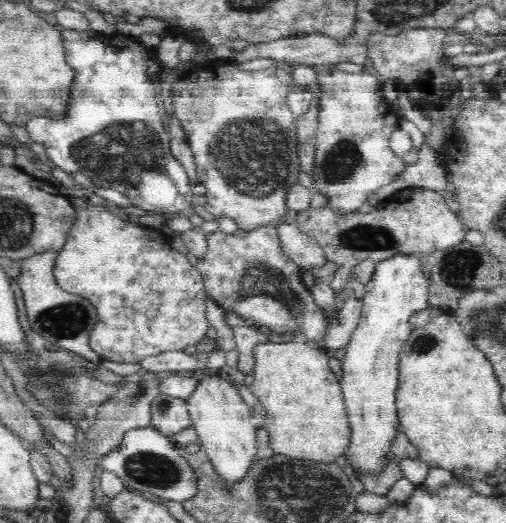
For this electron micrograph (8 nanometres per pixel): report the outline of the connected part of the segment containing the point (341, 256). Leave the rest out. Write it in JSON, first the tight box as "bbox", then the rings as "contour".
{"bbox":[292,187,467,294],"contour":[[[420,187],[393,195],[383,205],[366,214],[358,211],[339,213],[329,206],[320,209],[309,207],[292,214],[292,220],[301,232],[308,234],[323,249],[329,262],[337,264],[337,270],[328,278],[336,294],[342,291],[359,261],[369,259],[381,262],[396,254],[445,250],[462,243],[467,233],[463,220],[447,207],[443,196]]]}

